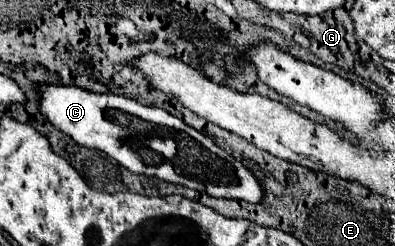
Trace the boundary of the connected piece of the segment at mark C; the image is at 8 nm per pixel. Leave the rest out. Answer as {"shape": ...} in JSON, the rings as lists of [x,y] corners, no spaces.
{"shape":[[[43,86],[39,92],[41,112],[55,128],[69,134],[77,144],[109,154],[135,174],[155,176],[213,198],[247,200],[251,204],[263,200],[263,186],[247,166],[163,108],[143,106],[117,94],[93,94],[77,86]]]}

